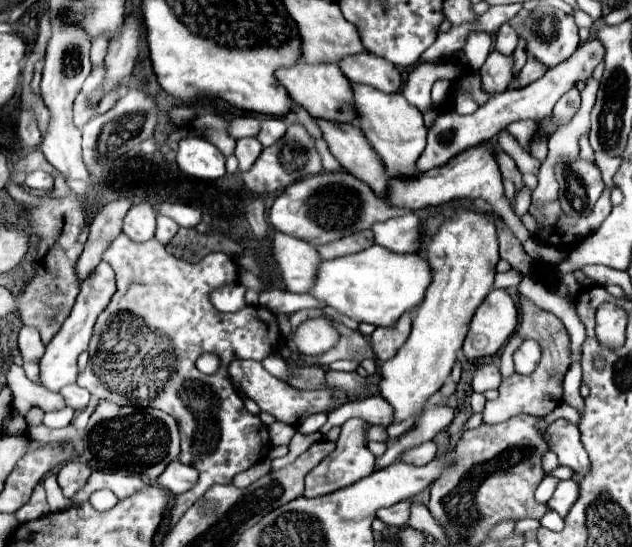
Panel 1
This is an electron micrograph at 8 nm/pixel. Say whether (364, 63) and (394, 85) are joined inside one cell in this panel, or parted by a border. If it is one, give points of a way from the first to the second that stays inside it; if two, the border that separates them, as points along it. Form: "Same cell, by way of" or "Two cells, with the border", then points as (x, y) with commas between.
Same cell, by way of (390, 87)

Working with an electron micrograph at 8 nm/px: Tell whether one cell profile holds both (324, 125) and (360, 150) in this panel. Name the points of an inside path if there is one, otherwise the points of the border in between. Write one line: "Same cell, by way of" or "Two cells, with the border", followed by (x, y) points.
Same cell, by way of (342, 140)

